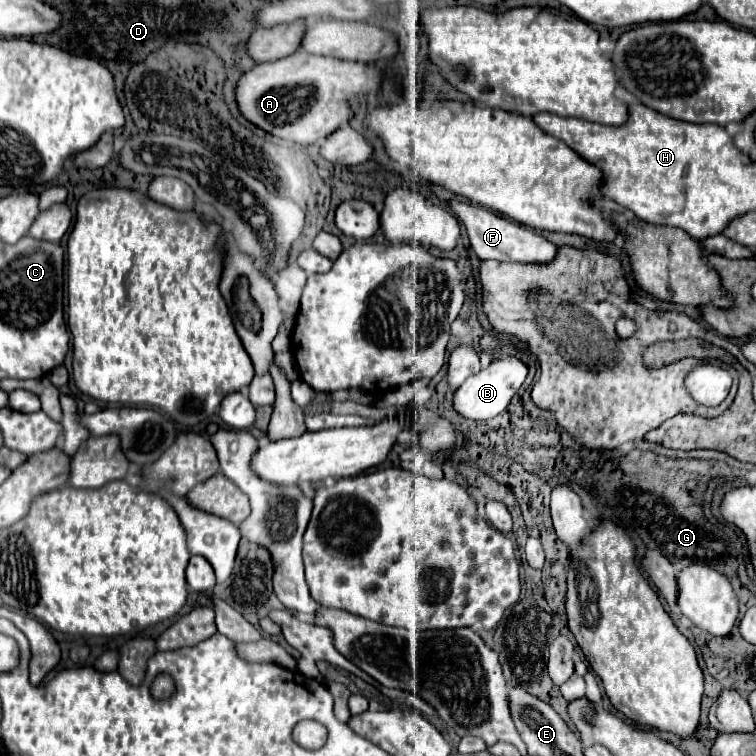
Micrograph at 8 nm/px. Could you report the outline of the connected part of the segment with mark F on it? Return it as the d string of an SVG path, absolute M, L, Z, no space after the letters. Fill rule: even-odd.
M457 199L447 201L447 205L457 215L457 219L465 225L471 249L477 253L479 259L519 261L519 263L545 263L545 261L553 259L553 253L557 253L557 245L549 243L537 231L533 231L529 227L523 227L521 223L509 221L509 219L501 217L501 215L495 215L495 213L491 213L485 207L471 205L471 203L457 201Z

